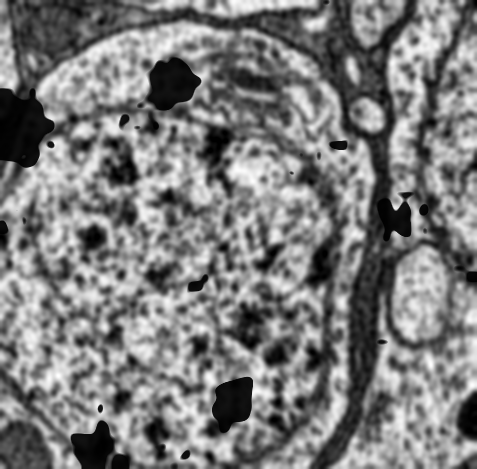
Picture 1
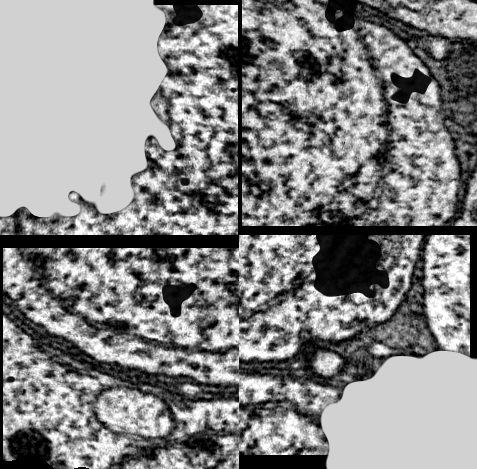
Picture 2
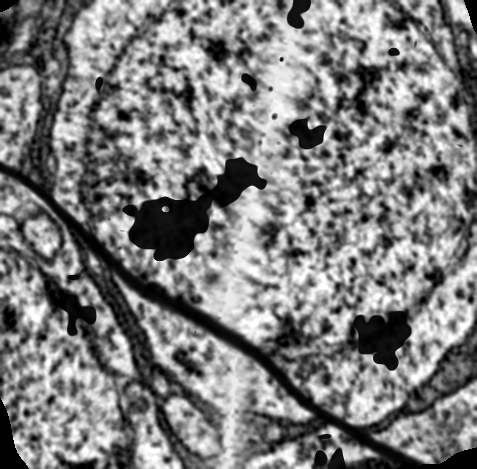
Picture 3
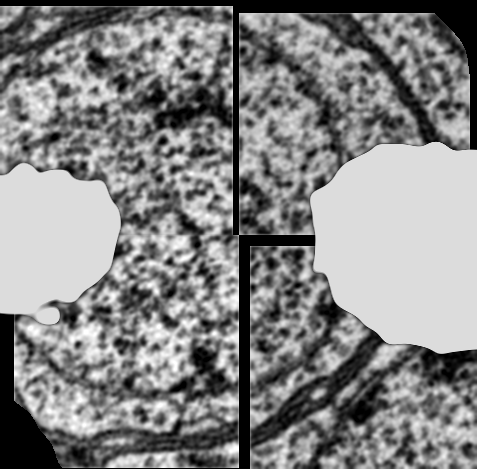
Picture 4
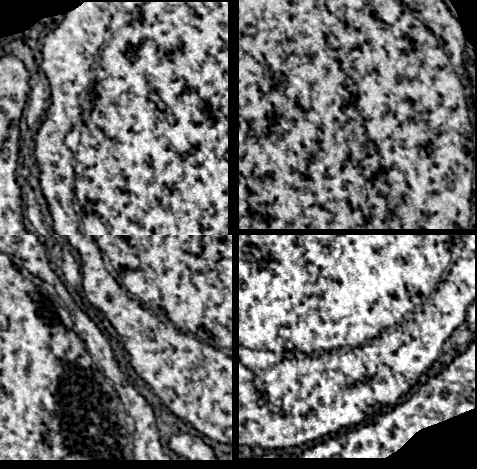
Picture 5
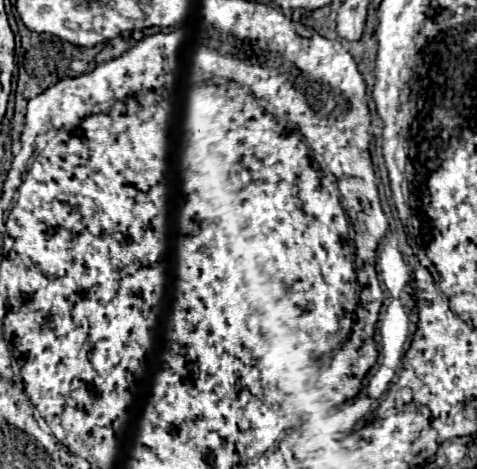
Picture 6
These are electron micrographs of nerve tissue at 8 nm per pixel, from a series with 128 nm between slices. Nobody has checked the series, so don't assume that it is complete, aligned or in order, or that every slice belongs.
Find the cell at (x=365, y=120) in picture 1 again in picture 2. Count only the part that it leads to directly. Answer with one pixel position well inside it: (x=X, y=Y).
(x=327, y=364)

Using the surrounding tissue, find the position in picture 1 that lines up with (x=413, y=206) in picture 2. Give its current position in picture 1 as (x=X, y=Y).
(x=190, y=57)

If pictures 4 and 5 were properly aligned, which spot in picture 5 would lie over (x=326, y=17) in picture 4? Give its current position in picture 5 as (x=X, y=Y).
(x=448, y=352)

